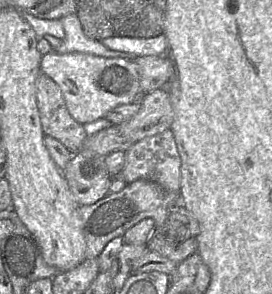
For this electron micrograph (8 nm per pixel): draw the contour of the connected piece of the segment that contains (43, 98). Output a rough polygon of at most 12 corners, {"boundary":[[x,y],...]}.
{"boundary":[[41,72],[36,92],[44,135],[73,153],[88,135],[58,84]]}

